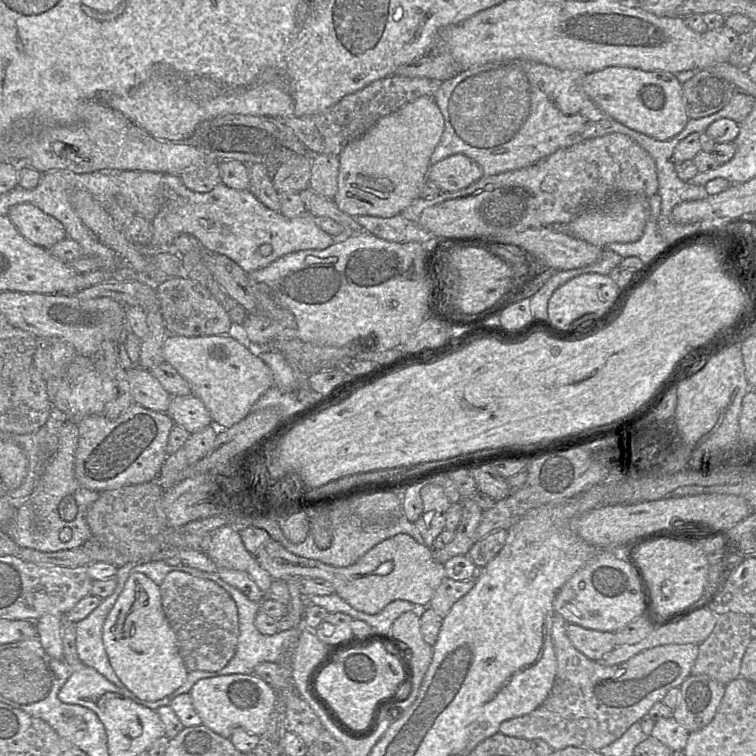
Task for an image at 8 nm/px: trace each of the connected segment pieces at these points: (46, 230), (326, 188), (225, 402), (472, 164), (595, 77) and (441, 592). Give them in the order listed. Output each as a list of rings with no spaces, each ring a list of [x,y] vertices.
[[[31,203],[11,207],[7,216],[26,240],[47,250],[67,237],[59,220]]]
[[[314,155],[309,188],[316,194],[333,199],[338,189],[339,155]]]
[[[168,334],[163,342],[163,356],[165,361],[186,379],[193,394],[204,403],[213,424],[219,430],[230,428],[243,420],[251,412],[260,396],[274,386],[273,372],[258,356],[255,347],[252,345],[247,347],[228,334],[197,337]]]
[[[453,154],[431,164],[428,179],[442,192],[464,189],[483,177],[480,165],[464,154]]]
[[[611,66],[583,74],[582,87],[587,96],[612,118],[657,141],[672,139],[689,120],[682,97],[682,84],[670,72]]]
[[[476,576],[462,581],[445,577],[436,589],[428,607],[433,609],[443,619],[453,604],[466,595],[475,585],[475,582]]]

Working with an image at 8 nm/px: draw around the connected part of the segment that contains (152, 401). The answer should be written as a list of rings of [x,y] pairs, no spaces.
[[[137,366],[127,373],[135,403],[153,411],[168,412],[171,395],[151,371]]]

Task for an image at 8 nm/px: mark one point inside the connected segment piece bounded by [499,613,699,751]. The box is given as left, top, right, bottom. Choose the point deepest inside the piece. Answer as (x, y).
(591, 705)

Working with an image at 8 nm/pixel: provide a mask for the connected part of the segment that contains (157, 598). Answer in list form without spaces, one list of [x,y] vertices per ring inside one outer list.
[[[131,572],[109,612],[102,631],[109,663],[125,689],[145,701],[158,701],[184,684],[188,669],[161,601],[160,586],[147,575]]]

